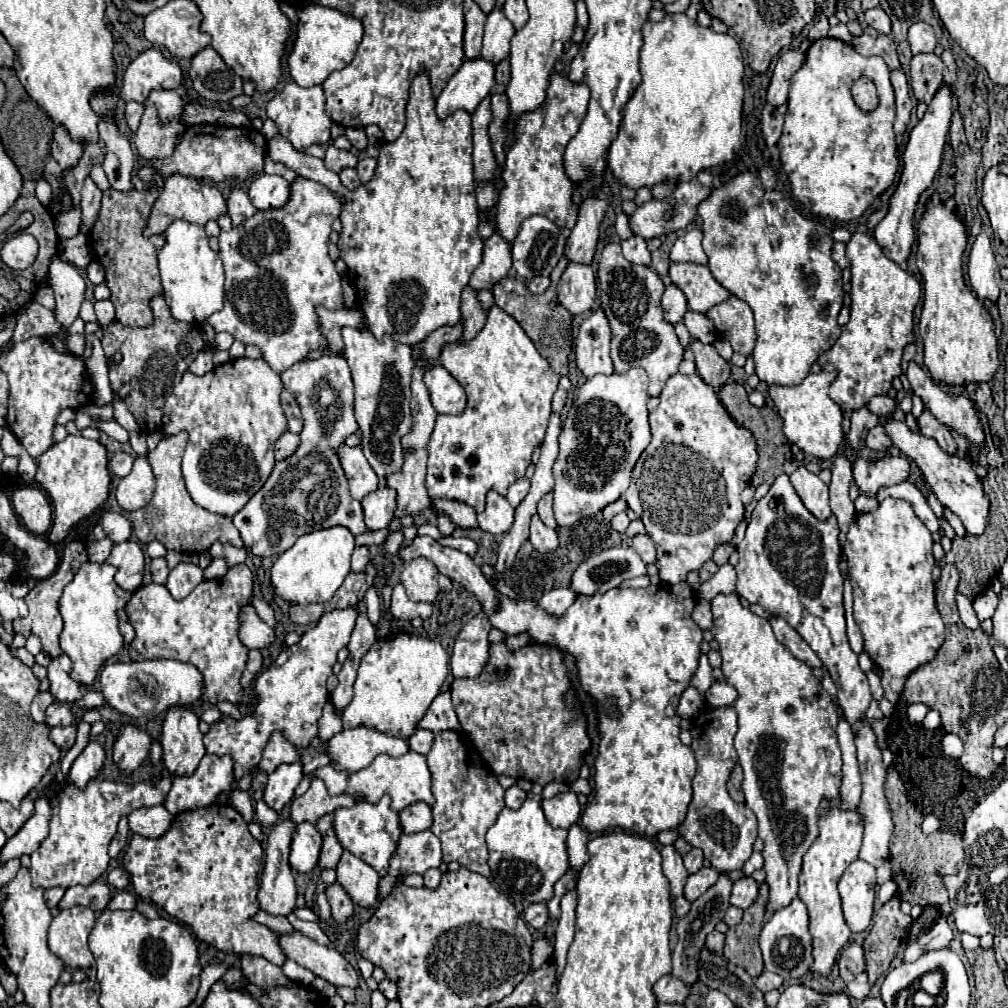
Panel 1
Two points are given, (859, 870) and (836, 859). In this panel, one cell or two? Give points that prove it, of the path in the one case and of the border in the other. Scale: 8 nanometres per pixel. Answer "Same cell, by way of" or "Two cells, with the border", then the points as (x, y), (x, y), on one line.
Two cells, with the border (853, 933), (844, 918), (841, 896), (839, 895), (837, 885), (846, 868), (859, 857)

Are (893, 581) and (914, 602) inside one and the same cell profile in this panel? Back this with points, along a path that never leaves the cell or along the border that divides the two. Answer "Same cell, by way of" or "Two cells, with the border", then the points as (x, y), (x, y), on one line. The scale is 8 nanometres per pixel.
Same cell, by way of (896, 596)

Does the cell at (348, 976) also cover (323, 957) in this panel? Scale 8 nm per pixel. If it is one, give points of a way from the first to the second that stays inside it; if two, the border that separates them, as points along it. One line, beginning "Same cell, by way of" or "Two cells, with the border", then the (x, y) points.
Same cell, by way of (336, 968)

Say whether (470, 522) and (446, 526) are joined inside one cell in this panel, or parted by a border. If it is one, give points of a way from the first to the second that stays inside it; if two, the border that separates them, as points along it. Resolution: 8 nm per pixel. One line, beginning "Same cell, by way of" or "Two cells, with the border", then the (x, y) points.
Two cells, with the border (435, 510), (442, 511), (444, 514), (450, 516), (452, 522), (454, 522), (454, 524), (456, 524), (457, 527)

